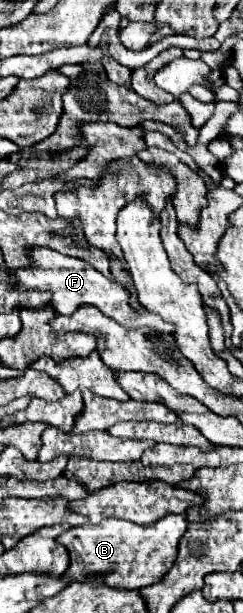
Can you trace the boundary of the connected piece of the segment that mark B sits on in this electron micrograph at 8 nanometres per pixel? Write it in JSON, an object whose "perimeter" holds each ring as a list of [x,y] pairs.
{"perimeter":[[[167,515],[151,527],[141,527],[121,519],[105,519],[99,525],[73,527],[57,537],[69,551],[69,569],[63,573],[65,583],[89,581],[101,577],[107,587],[113,589],[141,589],[157,583],[175,563],[177,545],[185,533],[185,515]]]}

